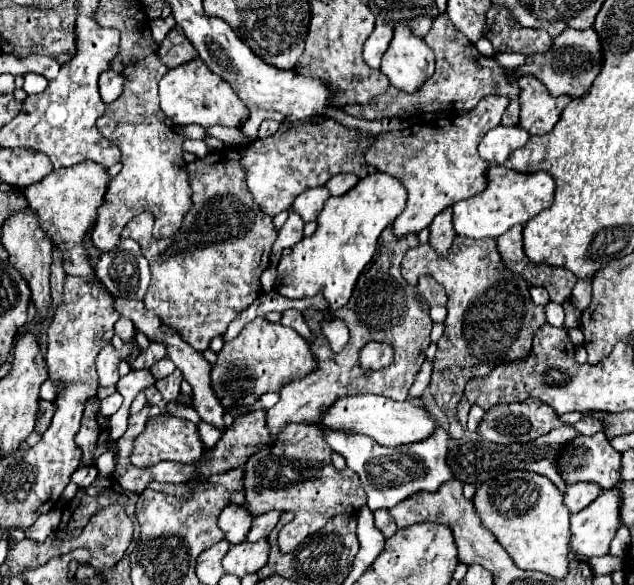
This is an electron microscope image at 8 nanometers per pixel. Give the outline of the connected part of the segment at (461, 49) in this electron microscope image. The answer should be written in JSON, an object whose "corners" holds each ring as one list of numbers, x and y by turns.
{"corners":[[437,16,433,22,431,32,425,36,425,42,433,48,435,58,437,58,437,68,435,74,429,78,429,82,415,94,407,94,397,90,395,86,389,86,383,94,373,98,373,102,367,104,349,104,345,106,347,114,355,118,365,118,365,120,383,120,383,118,403,118,409,120,417,116,421,110,425,114,433,112,469,112,473,110,483,96,489,94,505,94,511,98,503,120,501,122,519,122,519,86,517,78,509,76,503,66,499,66,497,60,485,58,483,54,477,52,477,48,449,22,445,16]]}

